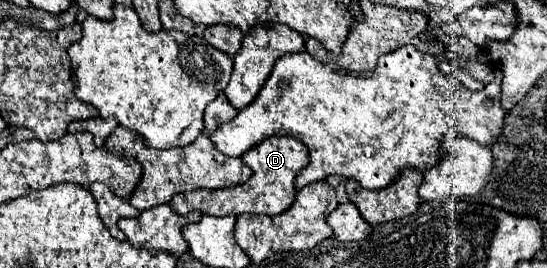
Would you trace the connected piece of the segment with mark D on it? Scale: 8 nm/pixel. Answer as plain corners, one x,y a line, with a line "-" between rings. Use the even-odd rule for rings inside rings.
274,135
270,139
264,139
256,147
248,149
242,155
242,161
250,165
250,169
254,171
246,183
240,183
236,187
226,187
226,189
196,189
196,191
174,195
170,203
174,211
180,215
186,215
198,209
206,215
216,215
216,217
224,217
230,213
234,215
242,215
242,213
278,215
286,211
294,201
294,195
296,195
294,177
304,167
304,163
308,163
308,149
304,143
300,143
298,139
290,135

